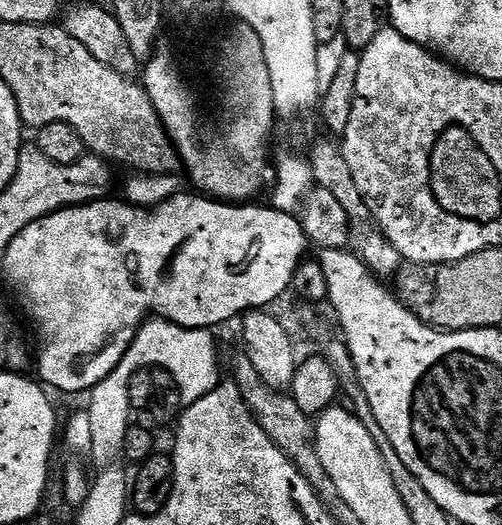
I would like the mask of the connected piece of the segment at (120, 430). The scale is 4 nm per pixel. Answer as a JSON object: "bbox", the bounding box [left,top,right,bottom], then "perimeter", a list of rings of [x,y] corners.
{"bbox":[87,319,219,455],"perimeter":[[[150,319],[141,326],[140,331],[135,335],[131,347],[119,359],[115,371],[107,375],[88,394],[87,410],[91,419],[92,446],[91,454],[99,455],[105,449],[105,441],[109,449],[115,455],[121,453],[123,435],[130,425],[131,410],[128,403],[128,383],[131,375],[140,369],[164,367],[173,376],[177,384],[177,391],[180,400],[185,403],[192,403],[203,399],[219,384],[217,378],[217,345],[213,342],[214,334],[208,329],[184,329],[170,321]]]}

